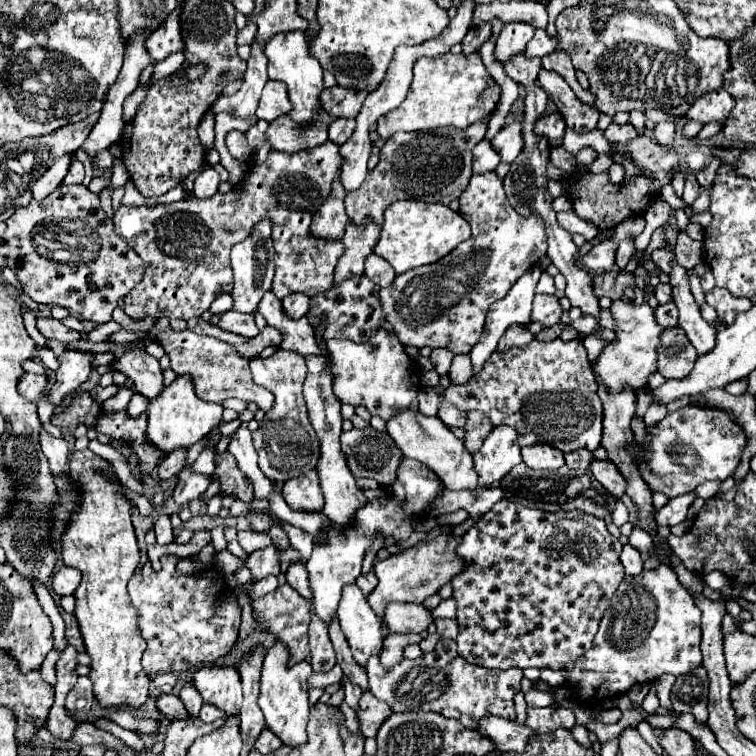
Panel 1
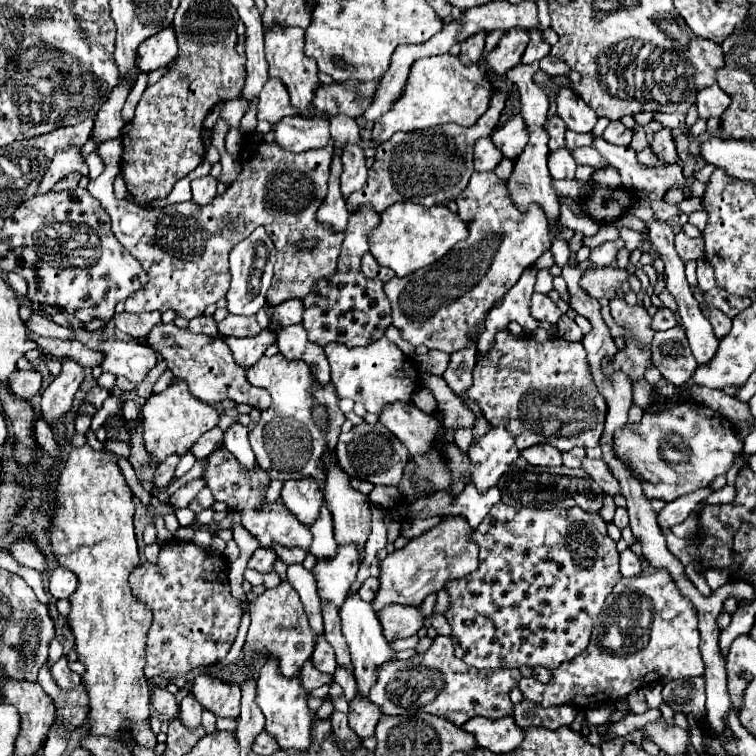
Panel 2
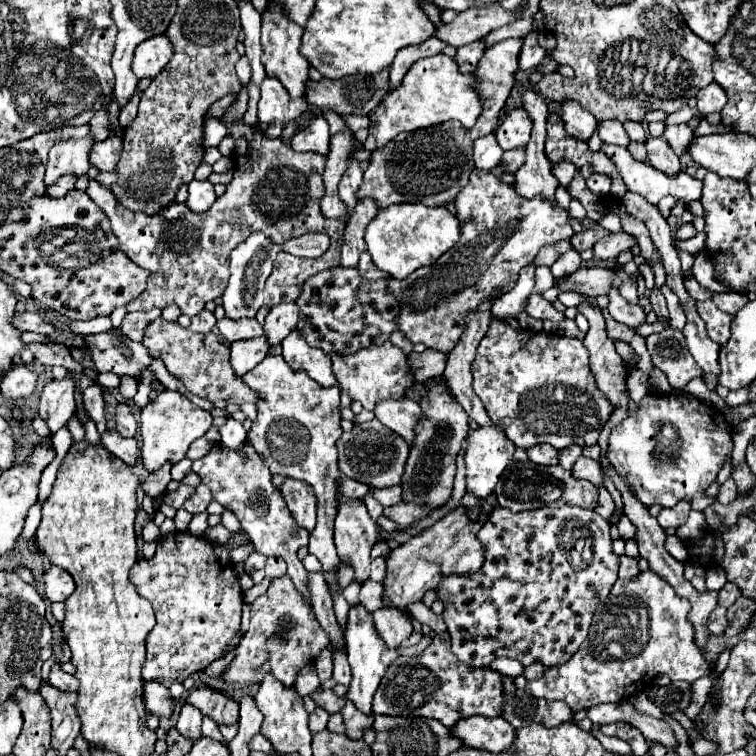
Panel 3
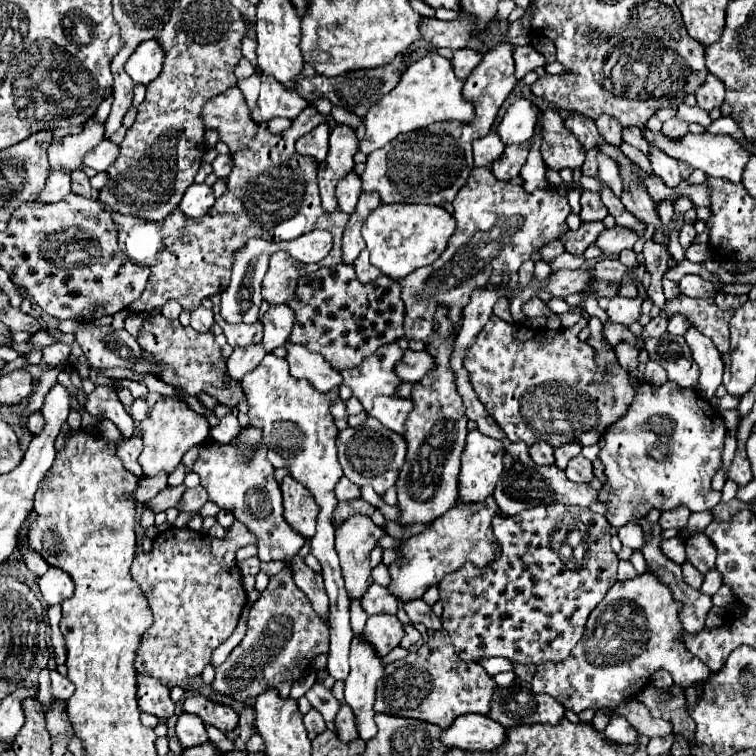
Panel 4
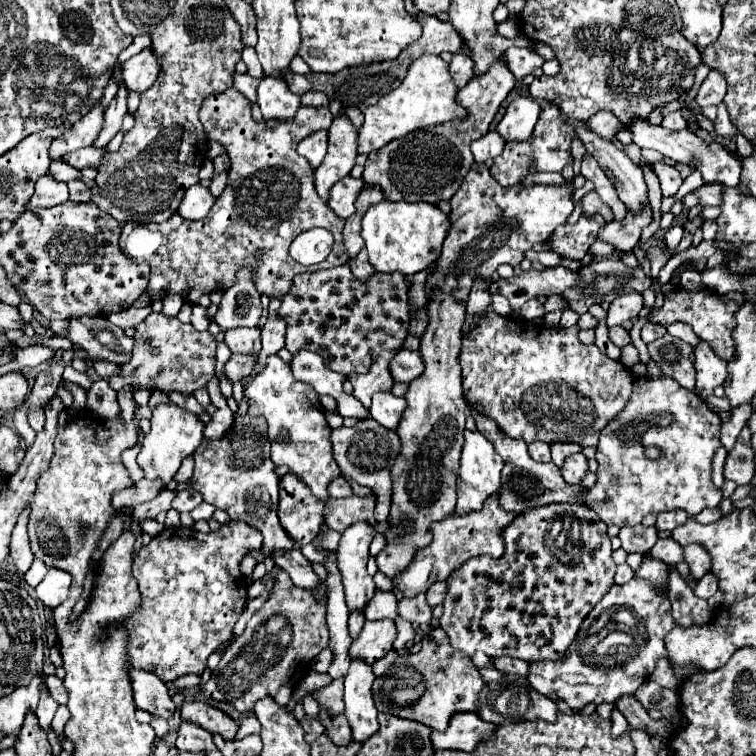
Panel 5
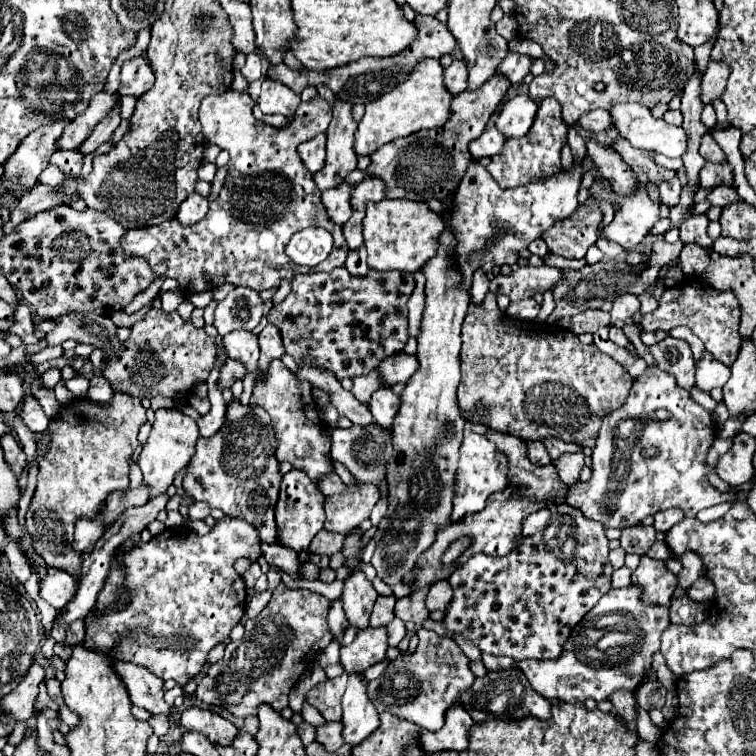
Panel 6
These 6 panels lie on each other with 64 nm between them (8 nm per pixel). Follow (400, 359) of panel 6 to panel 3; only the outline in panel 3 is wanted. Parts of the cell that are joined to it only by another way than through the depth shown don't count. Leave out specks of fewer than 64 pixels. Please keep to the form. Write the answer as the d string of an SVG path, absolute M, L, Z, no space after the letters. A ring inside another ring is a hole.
M426 350L422 354L410 352L408 364L410 364L410 370L412 370L416 382L424 382L426 378L442 376L442 372L446 368L446 354L438 352L438 350Z

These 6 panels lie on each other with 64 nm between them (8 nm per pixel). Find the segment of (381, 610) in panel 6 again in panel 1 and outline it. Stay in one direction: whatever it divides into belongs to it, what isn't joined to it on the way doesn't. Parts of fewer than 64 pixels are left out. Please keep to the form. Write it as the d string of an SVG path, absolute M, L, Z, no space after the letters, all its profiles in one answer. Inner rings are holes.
M368 572L368 574L360 574L358 576L358 580L356 580L356 584L358 584L358 588L364 592L364 594L368 594L368 592L372 592L374 590L374 586L376 586L376 576L372 574L372 572Z

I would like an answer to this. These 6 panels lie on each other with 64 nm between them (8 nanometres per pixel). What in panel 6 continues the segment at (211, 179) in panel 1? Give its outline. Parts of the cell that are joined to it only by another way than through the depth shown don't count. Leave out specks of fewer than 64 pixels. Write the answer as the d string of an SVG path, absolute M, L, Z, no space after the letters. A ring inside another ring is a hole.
M192 192L190 198L186 198L186 202L182 202L176 218L178 218L182 224L186 224L186 226L196 224L196 222L200 222L200 220L206 216L208 206L210 206L210 198L202 196L202 194L198 194L198 192Z

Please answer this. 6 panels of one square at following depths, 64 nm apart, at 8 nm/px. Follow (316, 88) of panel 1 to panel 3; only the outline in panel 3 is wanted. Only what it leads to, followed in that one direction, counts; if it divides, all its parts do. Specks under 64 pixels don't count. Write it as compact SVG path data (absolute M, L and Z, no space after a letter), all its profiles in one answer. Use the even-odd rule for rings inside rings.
M272 4L262 14L262 62L266 66L268 76L276 76L288 90L290 98L306 98L306 86L308 86L308 72L310 62L300 54L300 40L302 40L302 28L282 14L282 8L278 4Z

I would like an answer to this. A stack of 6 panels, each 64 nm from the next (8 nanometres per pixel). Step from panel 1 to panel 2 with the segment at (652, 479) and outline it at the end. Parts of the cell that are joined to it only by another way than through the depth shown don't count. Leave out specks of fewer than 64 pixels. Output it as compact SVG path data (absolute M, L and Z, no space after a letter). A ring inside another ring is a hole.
M694 400L666 404L666 410L656 416L646 410L636 428L634 424L626 424L614 436L614 452L640 478L646 496L650 500L662 498L664 502L704 488L716 476L726 474L740 456L742 446L742 436L722 414Z

